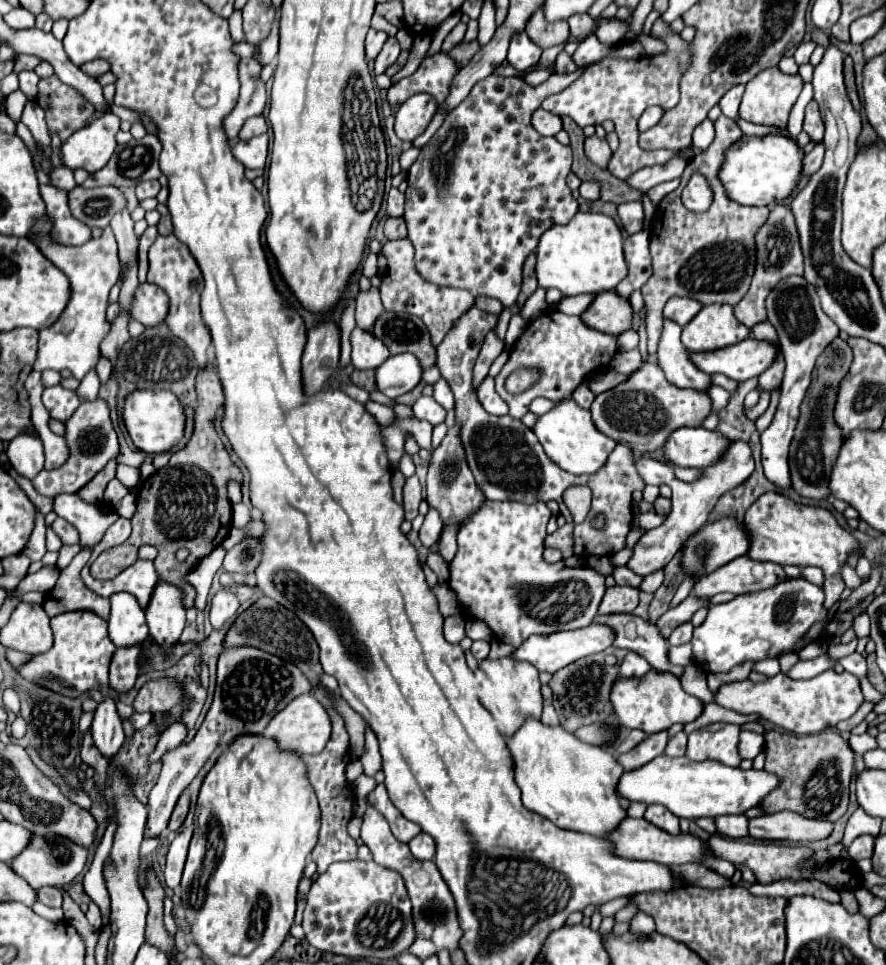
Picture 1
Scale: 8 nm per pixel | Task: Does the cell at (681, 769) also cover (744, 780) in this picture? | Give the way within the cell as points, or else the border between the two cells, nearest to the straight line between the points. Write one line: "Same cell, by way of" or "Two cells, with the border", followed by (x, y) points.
Same cell, by way of (712, 775)

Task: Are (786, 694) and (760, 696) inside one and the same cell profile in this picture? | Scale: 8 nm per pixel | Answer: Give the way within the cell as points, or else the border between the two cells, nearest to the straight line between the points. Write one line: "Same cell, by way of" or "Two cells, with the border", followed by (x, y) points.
Same cell, by way of (771, 690)

